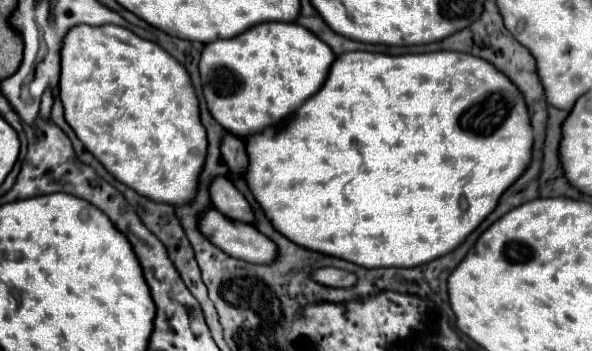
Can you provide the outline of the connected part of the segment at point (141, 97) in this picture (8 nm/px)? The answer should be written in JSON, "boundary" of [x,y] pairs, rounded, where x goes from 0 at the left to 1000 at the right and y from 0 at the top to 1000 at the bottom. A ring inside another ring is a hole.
{"boundary":[[[125,74],[105,137],[108,336],[149,433],[206,524],[267,581],[321,581],[351,439],[318,199],[267,125],[206,74]]]}

